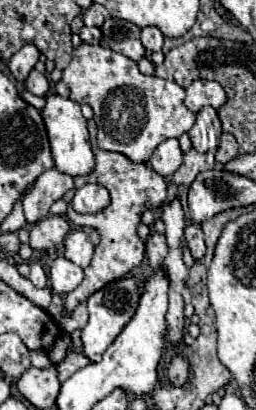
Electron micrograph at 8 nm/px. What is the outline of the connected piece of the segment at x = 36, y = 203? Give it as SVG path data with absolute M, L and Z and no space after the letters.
M54 167L44 171L36 179L34 189L24 197L26 223L34 225L36 221L44 219L49 214L52 203L62 199L64 193L70 189L74 189L74 179L70 175L64 175Z

